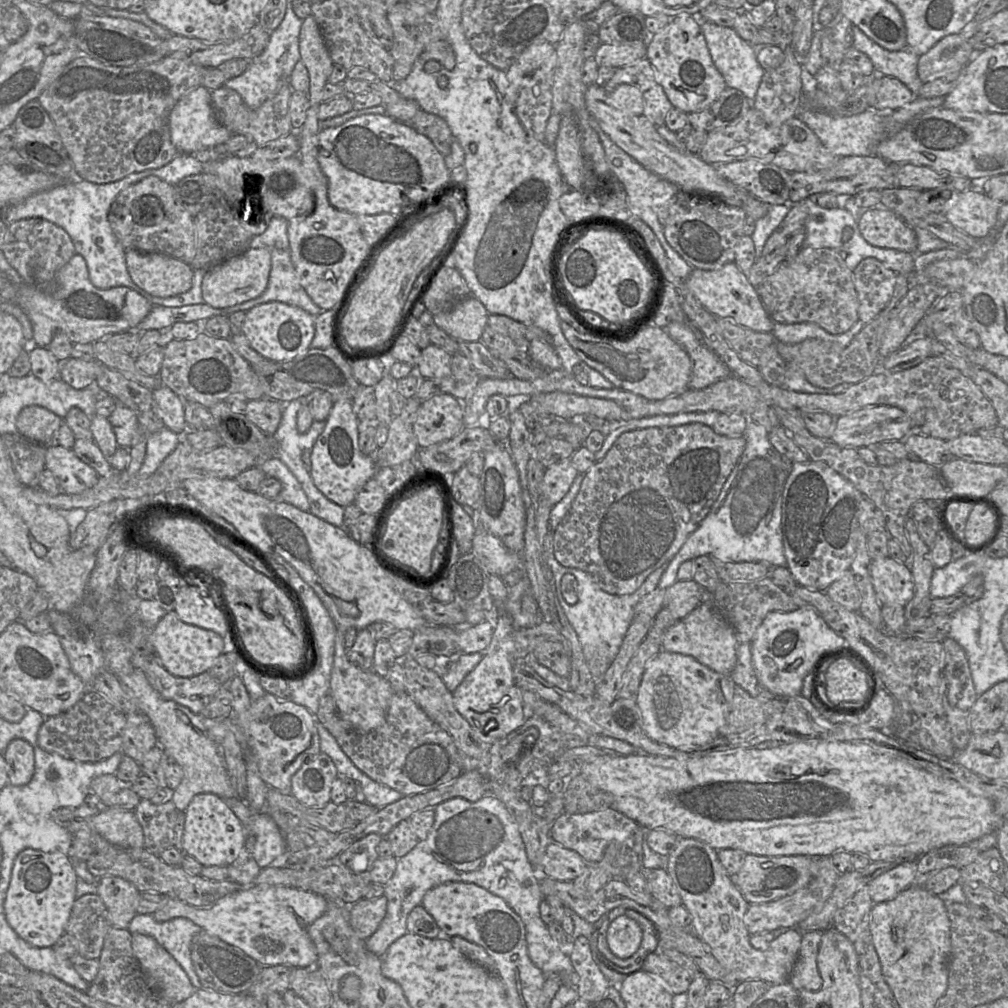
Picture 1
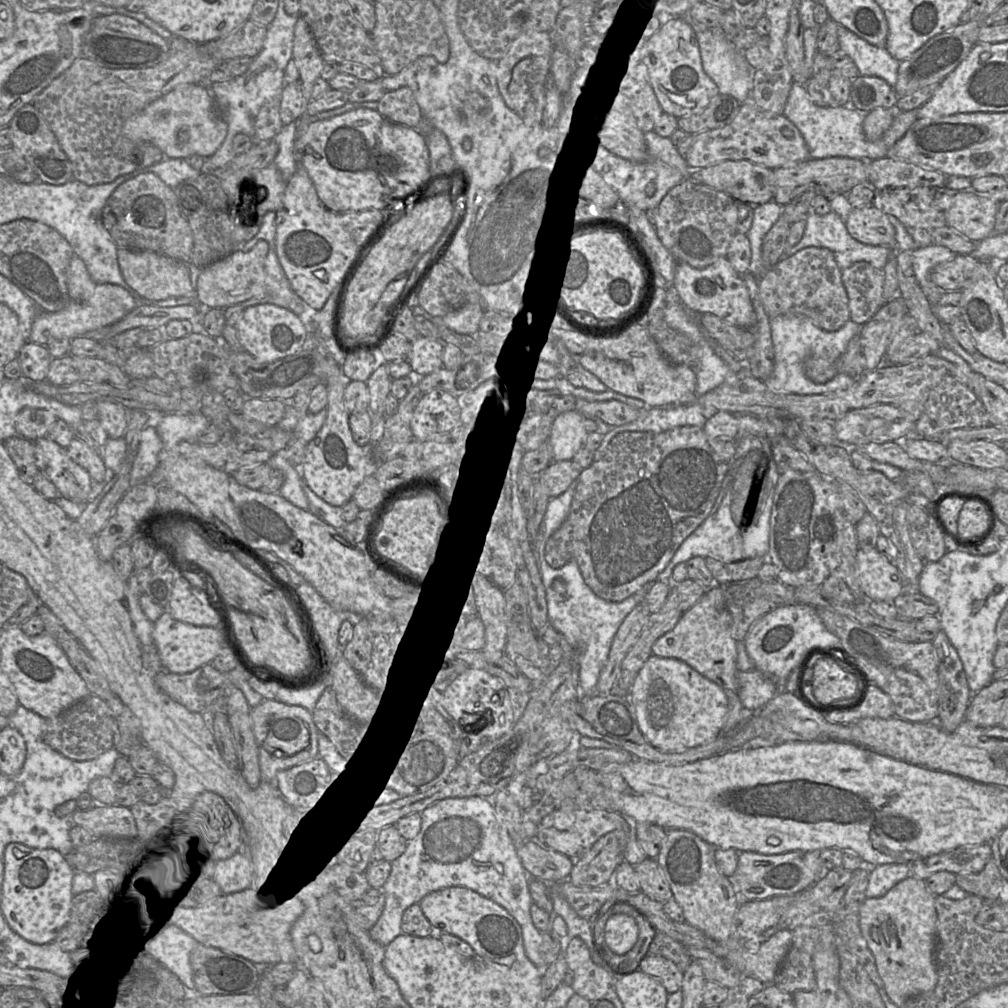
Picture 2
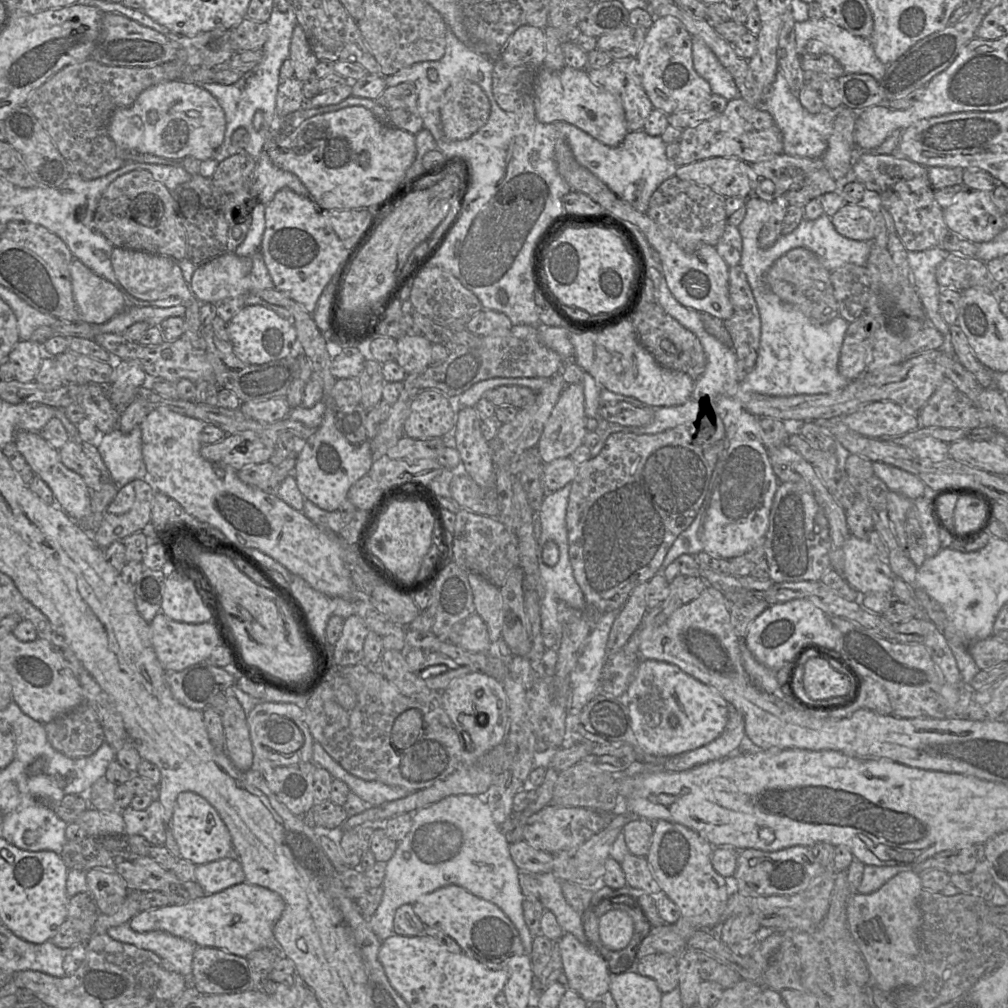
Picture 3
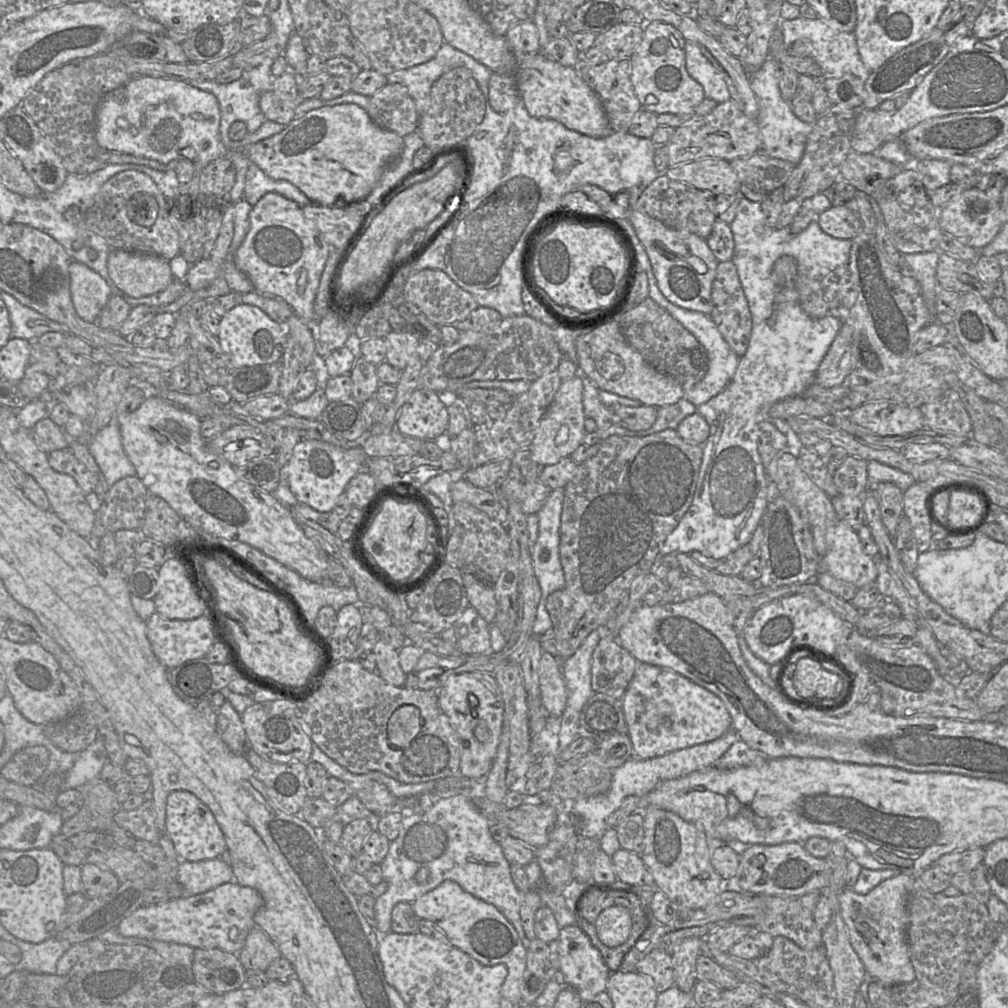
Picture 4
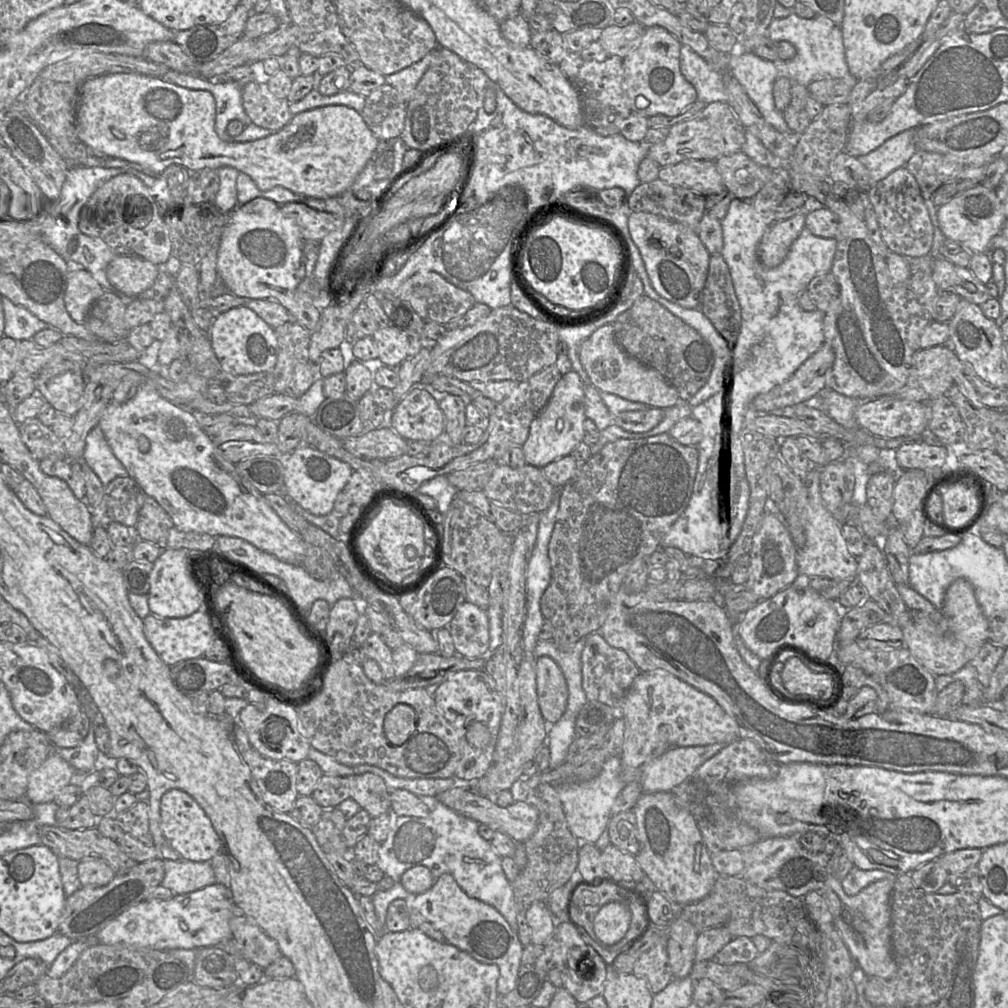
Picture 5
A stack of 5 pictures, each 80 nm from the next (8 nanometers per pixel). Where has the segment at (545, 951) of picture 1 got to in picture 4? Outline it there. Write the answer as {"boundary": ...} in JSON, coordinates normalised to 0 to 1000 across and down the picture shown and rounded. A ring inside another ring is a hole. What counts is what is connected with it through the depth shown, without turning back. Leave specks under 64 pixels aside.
{"boundary":[[[451,787],[444,792],[436,793],[424,805],[401,810],[397,826],[394,831],[387,835],[385,846],[377,857],[385,882],[380,888],[372,892],[373,924],[377,928],[388,925],[388,907],[394,896],[410,896],[441,873],[447,873],[468,889],[490,898],[508,917],[514,930],[523,940],[525,933],[521,928],[516,912],[516,885],[509,876],[506,866],[507,858],[501,851],[496,836],[488,830],[485,817],[485,813],[471,800],[463,787]],[[420,860],[426,862],[426,872],[422,876],[414,876],[411,872],[412,866]]]}

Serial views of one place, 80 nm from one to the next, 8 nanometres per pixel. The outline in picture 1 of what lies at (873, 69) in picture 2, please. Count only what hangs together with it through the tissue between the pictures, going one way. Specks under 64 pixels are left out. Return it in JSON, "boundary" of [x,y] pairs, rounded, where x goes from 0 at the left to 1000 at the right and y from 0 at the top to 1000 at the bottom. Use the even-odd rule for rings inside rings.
{"boundary":[[[848,26],[846,33],[845,47],[864,59],[870,74],[890,77],[910,94],[916,84],[910,73],[912,58],[910,54],[901,49],[894,51],[877,49]]]}

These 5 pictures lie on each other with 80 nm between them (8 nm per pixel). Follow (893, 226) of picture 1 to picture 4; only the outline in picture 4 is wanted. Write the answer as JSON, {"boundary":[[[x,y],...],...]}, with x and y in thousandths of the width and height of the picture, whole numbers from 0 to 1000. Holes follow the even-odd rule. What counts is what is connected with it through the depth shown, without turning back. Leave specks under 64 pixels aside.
{"boundary":[[[826,203],[821,208],[812,212],[809,217],[819,232],[844,238],[856,228],[851,213],[839,203]]]}

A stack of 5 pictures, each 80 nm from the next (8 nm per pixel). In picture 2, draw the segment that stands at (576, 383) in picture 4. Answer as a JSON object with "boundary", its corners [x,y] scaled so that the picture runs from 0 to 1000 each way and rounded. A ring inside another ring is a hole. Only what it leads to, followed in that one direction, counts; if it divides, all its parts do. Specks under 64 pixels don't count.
{"boundary":[[[572,408],[553,412],[544,435],[550,457],[567,456],[580,442],[583,428],[579,423],[579,416],[580,413]]]}

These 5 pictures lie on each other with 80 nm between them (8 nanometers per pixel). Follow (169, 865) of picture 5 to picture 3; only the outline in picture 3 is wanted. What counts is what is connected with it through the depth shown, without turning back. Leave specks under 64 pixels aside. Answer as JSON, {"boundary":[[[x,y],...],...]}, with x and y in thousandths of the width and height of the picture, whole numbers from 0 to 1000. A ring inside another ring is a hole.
{"boundary":[[[223,850],[194,858],[193,874],[200,879],[204,887],[210,887],[243,875],[243,867],[235,851]]]}

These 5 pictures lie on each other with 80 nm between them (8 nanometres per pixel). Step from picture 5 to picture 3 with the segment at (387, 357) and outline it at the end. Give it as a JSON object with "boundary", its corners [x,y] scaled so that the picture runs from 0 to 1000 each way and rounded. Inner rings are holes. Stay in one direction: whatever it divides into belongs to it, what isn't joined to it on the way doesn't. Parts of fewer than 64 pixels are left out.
{"boundary":[[[402,332],[394,338],[392,359],[403,371],[418,371],[428,362],[429,340],[421,334]]]}

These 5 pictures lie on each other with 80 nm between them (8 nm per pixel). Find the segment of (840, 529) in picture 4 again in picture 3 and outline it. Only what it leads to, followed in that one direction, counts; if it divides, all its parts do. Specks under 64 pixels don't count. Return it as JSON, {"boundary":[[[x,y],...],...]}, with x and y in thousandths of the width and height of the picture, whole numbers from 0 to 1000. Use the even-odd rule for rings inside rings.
{"boundary":[[[843,531],[836,541],[837,563],[835,571],[844,582],[855,589],[883,588],[889,572],[880,557],[872,554],[868,543],[861,537]]]}

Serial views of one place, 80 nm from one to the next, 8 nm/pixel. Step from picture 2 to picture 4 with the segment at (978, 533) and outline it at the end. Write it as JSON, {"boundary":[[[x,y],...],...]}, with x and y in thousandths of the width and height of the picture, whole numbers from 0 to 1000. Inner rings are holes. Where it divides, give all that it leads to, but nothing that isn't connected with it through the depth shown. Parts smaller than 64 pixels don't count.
{"boundary":[[[955,487],[942,489],[940,516],[950,527],[971,522],[978,511],[978,501],[966,490]]]}

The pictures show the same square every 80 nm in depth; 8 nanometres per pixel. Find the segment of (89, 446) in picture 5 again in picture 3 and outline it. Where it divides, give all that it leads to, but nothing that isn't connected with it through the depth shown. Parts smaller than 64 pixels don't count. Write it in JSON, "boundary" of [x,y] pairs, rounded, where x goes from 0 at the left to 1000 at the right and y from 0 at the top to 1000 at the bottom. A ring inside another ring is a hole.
{"boundary":[[[139,423],[134,424],[129,430],[122,430],[118,425],[100,431],[93,440],[104,459],[110,477],[117,483],[121,483],[135,475],[144,475],[146,470],[141,450],[141,429]]]}

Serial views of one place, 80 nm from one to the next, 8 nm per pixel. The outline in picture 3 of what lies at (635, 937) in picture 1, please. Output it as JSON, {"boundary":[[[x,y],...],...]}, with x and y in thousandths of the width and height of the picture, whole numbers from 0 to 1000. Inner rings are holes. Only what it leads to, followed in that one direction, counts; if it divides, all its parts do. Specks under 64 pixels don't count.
{"boundary":[[[614,902],[592,909],[592,919],[595,934],[606,943],[621,940],[629,925],[628,911],[621,904]]]}

